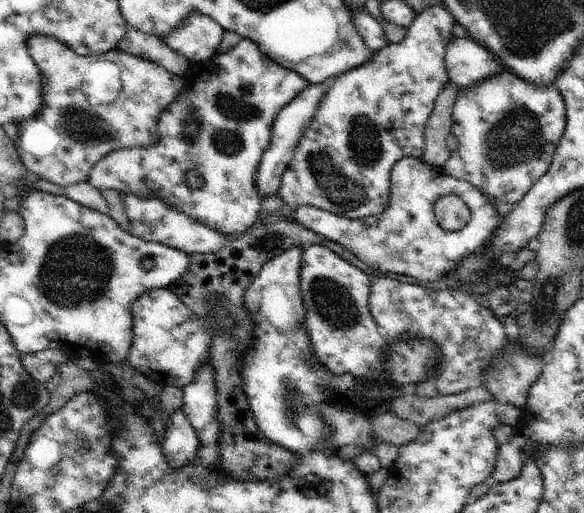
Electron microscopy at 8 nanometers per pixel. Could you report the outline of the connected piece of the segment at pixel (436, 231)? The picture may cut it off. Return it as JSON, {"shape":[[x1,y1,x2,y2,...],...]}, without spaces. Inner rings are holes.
{"shape":[[405,157,394,164,390,178,388,207,374,217,348,219,315,207,295,210,295,221,315,234,342,245,359,261,386,274,414,277,419,281,439,281,459,270,471,253,488,253,487,245,501,226,502,212,470,182,450,177,422,158],[446,195,462,198,471,218,465,229,447,232,440,228,434,214,434,203]]}

